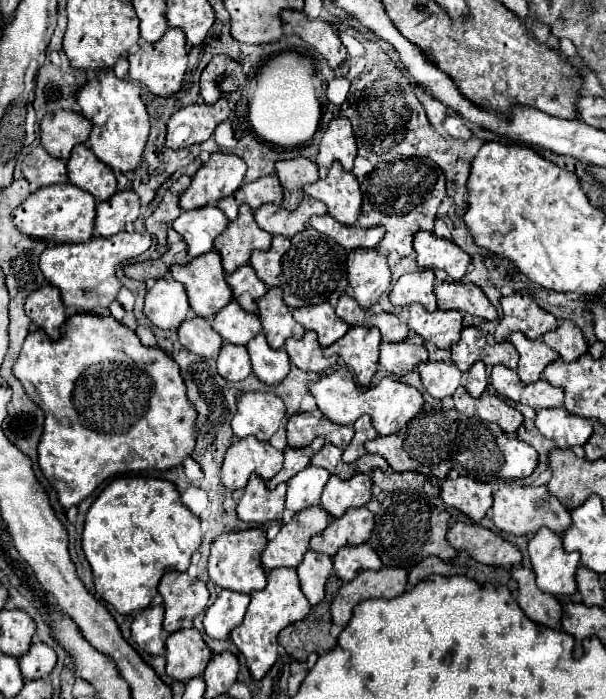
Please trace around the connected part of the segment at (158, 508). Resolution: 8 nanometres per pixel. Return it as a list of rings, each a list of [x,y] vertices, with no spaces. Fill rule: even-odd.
[[[142,476],[114,478],[90,506],[82,534],[82,550],[92,566],[96,592],[120,614],[146,608],[158,592],[156,586],[160,582],[160,574],[166,570],[188,570],[190,558],[198,550],[200,542],[202,542],[200,520],[182,504],[176,486],[168,480]]]

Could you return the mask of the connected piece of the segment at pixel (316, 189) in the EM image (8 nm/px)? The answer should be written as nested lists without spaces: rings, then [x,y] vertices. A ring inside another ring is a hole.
[[[338,162],[332,164],[324,180],[306,184],[304,194],[324,202],[328,206],[328,214],[342,224],[352,226],[360,216],[362,192],[358,180],[352,172],[346,172]]]

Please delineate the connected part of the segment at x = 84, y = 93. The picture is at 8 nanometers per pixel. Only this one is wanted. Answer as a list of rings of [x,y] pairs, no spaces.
[[[100,68],[78,90],[76,102],[82,114],[88,120],[92,120],[92,132],[90,132],[88,142],[94,154],[114,170],[134,172],[138,164],[142,162],[142,152],[144,152],[148,132],[150,132],[148,112],[142,100],[140,86],[130,80],[116,78],[112,68]]]

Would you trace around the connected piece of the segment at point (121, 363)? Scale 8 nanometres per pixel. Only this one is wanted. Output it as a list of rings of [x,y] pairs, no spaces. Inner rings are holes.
[[[74,314],[68,318],[68,332],[64,338],[60,338],[58,342],[50,340],[46,336],[44,330],[36,330],[34,334],[28,334],[28,338],[24,340],[22,352],[14,364],[14,376],[22,382],[26,394],[46,412],[46,422],[44,422],[44,434],[42,440],[38,444],[38,464],[42,474],[50,480],[52,488],[58,492],[58,500],[64,508],[70,506],[78,506],[84,498],[88,498],[102,482],[106,482],[108,478],[120,476],[120,474],[130,474],[130,472],[142,472],[142,470],[168,470],[174,466],[180,466],[184,458],[188,458],[196,446],[196,436],[198,436],[198,428],[196,428],[196,408],[186,400],[186,392],[184,392],[184,380],[178,372],[178,364],[160,348],[146,348],[140,338],[136,336],[134,330],[130,330],[128,326],[120,324],[118,320],[114,320],[112,316],[96,316],[96,314]]]

